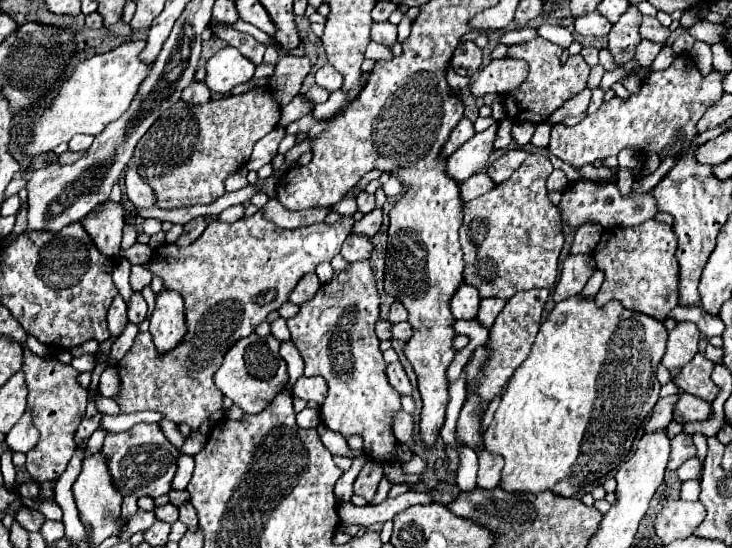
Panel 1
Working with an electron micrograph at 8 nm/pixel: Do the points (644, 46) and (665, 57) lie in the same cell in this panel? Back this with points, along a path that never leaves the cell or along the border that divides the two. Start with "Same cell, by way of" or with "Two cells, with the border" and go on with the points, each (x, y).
Two cells, with the border (648, 70), (664, 45)

